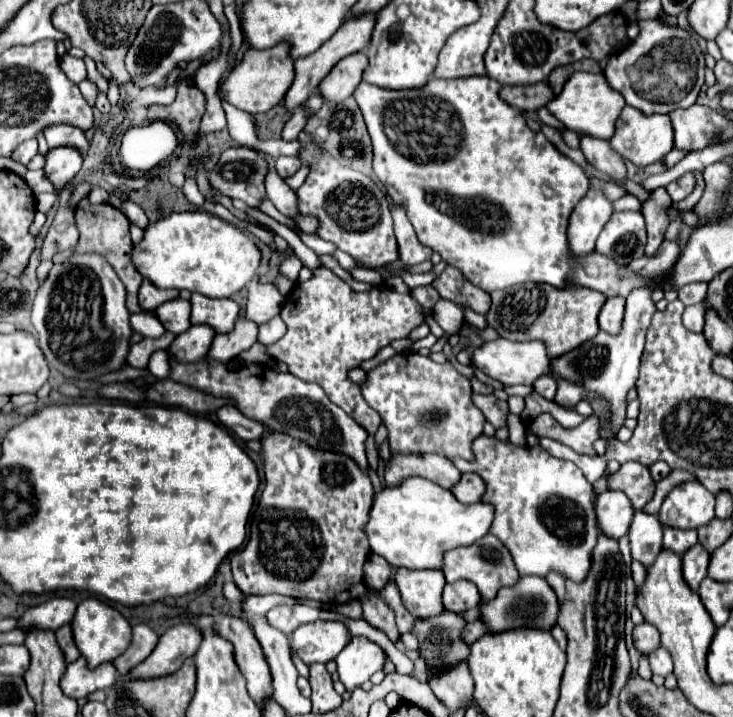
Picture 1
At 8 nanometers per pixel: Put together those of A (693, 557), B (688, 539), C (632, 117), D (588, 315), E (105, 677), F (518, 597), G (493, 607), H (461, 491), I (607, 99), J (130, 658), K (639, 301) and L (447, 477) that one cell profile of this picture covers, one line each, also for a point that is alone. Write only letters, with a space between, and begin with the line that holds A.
A
B
C
D
E
F G
H
I
J
K
L

